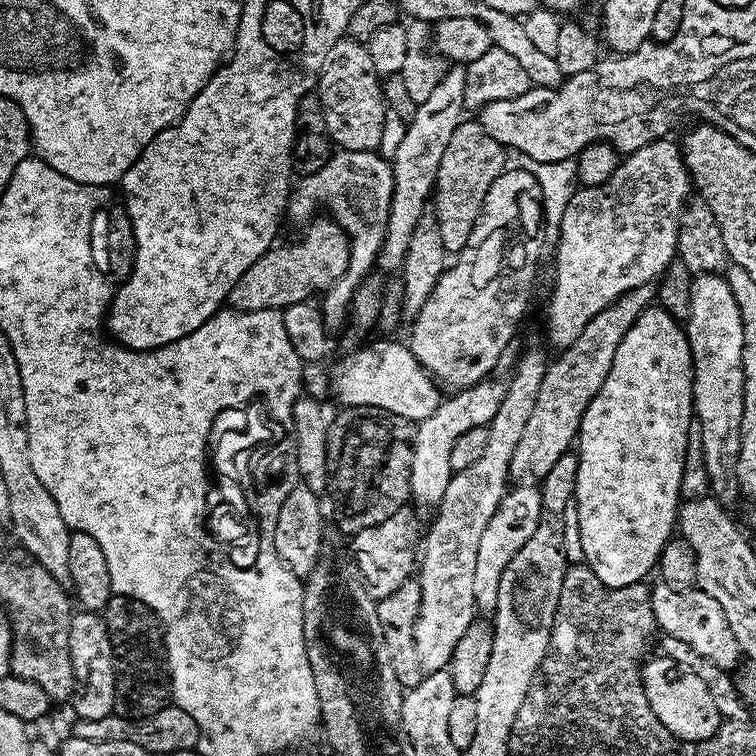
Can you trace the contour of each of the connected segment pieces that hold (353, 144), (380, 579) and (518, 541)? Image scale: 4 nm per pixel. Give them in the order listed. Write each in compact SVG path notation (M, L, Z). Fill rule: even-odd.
M345 38L334 42L334 46L330 46L326 54L326 62L318 77L318 95L326 118L326 130L330 130L330 138L337 149L345 152L375 152L379 149L386 105L382 80L376 74L370 60L367 43Z
M408 506L402 507L390 514L386 522L378 522L378 526L370 526L351 537L352 548L356 551L354 567L364 581L364 587L377 602L394 594L407 579L414 576L418 549L422 544L422 526L420 530L420 520L410 509Z
M524 482L519 486L512 486L505 491L502 502L490 518L486 530L482 530L482 538L478 542L478 558L474 565L474 602L476 611L480 614L491 614L498 606L498 586L502 583L502 570L510 566L510 558L526 546L530 534L538 530L538 518L542 510L542 498L539 487Z

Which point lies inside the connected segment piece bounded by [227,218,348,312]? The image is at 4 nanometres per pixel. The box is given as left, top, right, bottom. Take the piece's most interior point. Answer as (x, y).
(287, 275)

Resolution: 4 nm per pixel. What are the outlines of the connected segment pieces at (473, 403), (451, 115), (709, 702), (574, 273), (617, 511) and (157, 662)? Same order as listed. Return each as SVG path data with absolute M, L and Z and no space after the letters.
M485 378L473 388L461 388L452 396L441 401L438 410L430 418L419 421L414 446L414 466L410 474L412 487L411 499L420 504L439 505L442 494L446 494L446 486L450 482L453 471L450 458L454 450L454 442L466 434L474 426L487 426L498 414L500 400L505 389L499 387L492 378Z
M449 67L444 73L442 82L438 82L438 87L430 94L430 98L426 98L426 102L417 104L414 118L407 121L402 142L398 146L395 156L390 160L393 172L393 198L390 202L388 229L381 248L380 264L382 268L384 266L396 270L404 261L411 234L418 224L419 216L423 214L433 195L442 154L446 154L446 145L449 144L450 137L462 123L462 117L465 115L465 90L464 68Z
M657 655L656 660L648 658L642 664L642 683L646 702L650 702L650 710L662 722L669 734L685 742L709 740L720 729L722 717L718 706L714 706L714 697L698 674L690 674L683 668L673 664L670 658Z
M665 138L654 141L653 144L642 146L636 152L627 153L617 163L614 174L605 184L599 184L593 188L580 186L575 189L573 196L570 198L569 205L566 206L565 213L562 215L560 238L556 243L554 251L556 273L552 276L552 293L548 296L548 340L556 347L556 350L570 347L574 342L574 338L578 338L578 334L582 334L586 322L590 322L590 318L594 318L596 314L602 314L602 310L606 310L606 306L613 304L619 296L643 284L652 284L657 278L663 276L664 271L668 268L668 264L672 260L677 259L680 216L684 213L685 203L689 199L688 191L693 191L693 188L694 180L689 175L688 168L684 164L681 145L677 141L675 144L672 138Z
M650 306L638 318L638 322L622 338L618 350L614 354L614 366L610 366L610 374L606 374L606 382L602 382L602 390L586 406L586 414L580 423L578 437L578 478L576 479L576 494L574 503L578 512L578 529L581 530L582 549L585 555L583 563L587 564L594 574L607 586L607 588L625 588L631 584L641 583L648 571L657 567L662 550L666 542L673 539L674 529L678 524L678 509L682 503L680 487L682 486L682 466L686 458L688 445L688 432L694 427L692 406L692 355L685 329L681 321L675 320L665 308Z
M113 595L108 599L108 607L102 613L109 642L112 647L112 659L115 663L117 701L115 713L133 722L148 719L170 704L170 677L166 671L166 653L162 639L162 625L158 617L146 606L129 596Z

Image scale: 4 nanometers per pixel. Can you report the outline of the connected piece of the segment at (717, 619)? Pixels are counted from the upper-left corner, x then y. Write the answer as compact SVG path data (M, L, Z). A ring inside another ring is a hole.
M657 583L651 589L652 609L657 629L665 636L678 638L678 642L686 642L702 658L710 658L714 666L732 670L741 663L742 653L738 646L738 638L734 638L734 630L730 630L730 622L726 622L726 614L722 614L722 606L710 594L706 594L699 586L687 588L679 592Z

